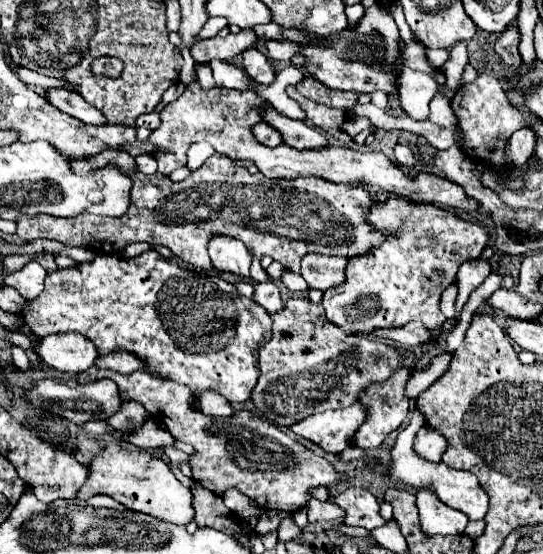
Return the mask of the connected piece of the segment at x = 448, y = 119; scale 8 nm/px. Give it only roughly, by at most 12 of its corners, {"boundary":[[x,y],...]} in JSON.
{"boundary":[[443,91],[431,99],[429,121],[455,131],[455,117]]}

